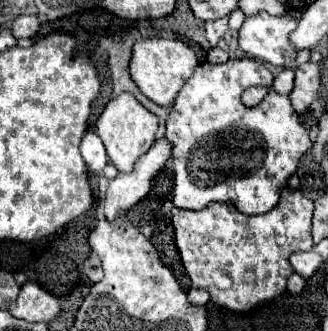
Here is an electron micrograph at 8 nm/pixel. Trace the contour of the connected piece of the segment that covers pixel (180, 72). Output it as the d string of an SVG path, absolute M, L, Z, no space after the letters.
M152 37L145 40L137 40L133 44L131 60L129 60L129 72L141 94L145 94L149 100L153 100L159 106L171 106L177 98L181 86L185 80L193 74L195 66L199 64L197 54L183 42L173 38Z

